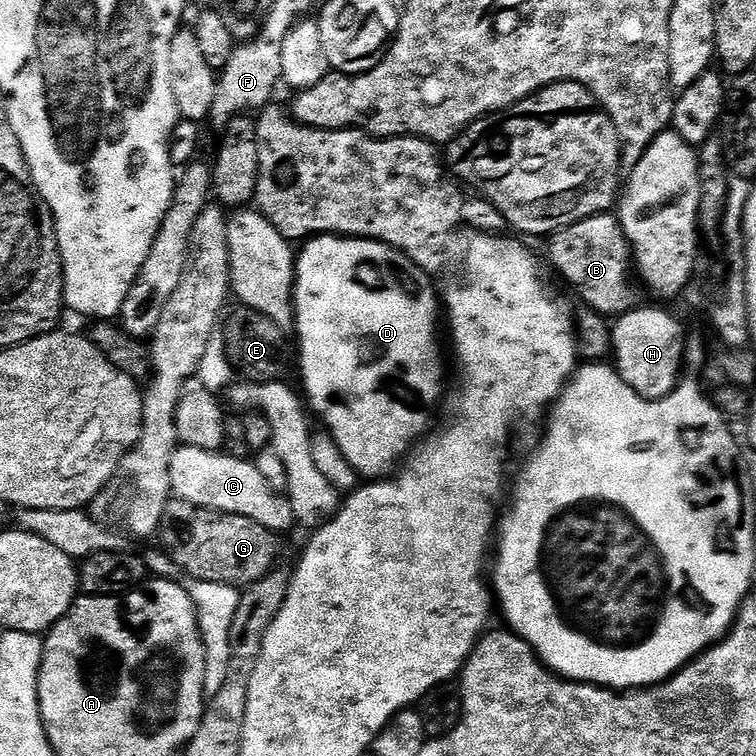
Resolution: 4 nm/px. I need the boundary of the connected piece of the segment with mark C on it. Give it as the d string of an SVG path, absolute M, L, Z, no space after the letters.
M177 447L170 458L170 482L175 499L185 500L199 508L250 518L277 534L284 534L288 527L293 527L296 519L287 495L270 487L266 478L258 474L251 459L239 460L236 456L223 454L220 450Z

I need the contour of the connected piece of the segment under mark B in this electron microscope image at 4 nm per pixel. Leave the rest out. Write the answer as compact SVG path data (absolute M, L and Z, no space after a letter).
M599 212L582 222L559 228L547 237L546 244L548 260L556 267L557 274L570 287L580 291L591 311L599 312L605 318L619 318L641 307L641 289L634 279L632 247L615 215Z

